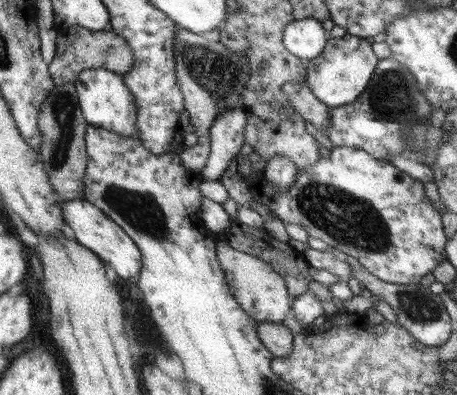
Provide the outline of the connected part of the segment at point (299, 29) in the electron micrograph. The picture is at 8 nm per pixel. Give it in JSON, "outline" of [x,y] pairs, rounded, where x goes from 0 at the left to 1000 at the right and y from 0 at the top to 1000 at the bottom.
{"outline":[[[694,48],[646,51],[626,68],[624,114],[663,154],[698,147],[713,127],[716,89]]]}

